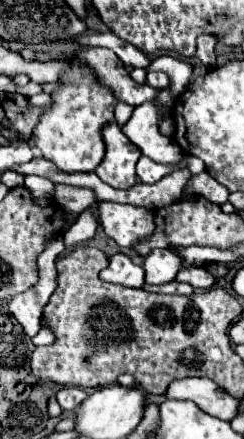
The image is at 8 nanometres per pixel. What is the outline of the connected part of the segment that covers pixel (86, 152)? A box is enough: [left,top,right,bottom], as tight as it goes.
[35,65,115,173]

